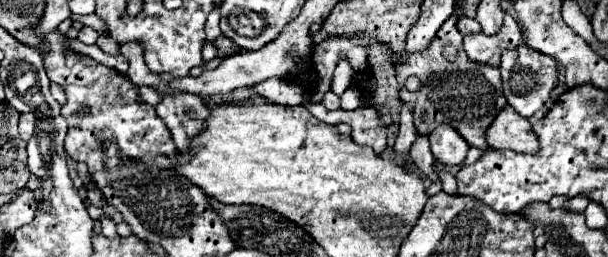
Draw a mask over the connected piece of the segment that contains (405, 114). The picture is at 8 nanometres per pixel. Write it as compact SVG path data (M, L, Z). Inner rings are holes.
M400 101L400 133L398 133L396 145L394 145L396 153L400 153L400 155L408 153L410 151L410 145L416 139L416 135L418 133L416 133L414 121L412 121L412 111L410 111L410 107L404 101Z

